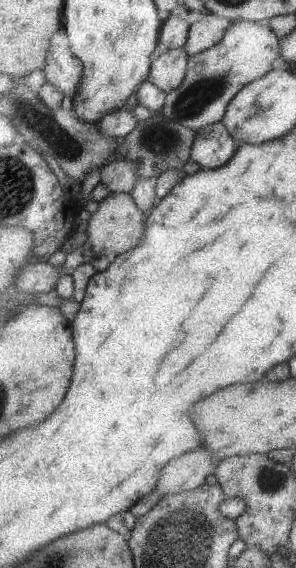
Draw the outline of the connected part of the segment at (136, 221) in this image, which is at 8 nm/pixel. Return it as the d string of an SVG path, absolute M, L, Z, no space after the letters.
M111 193L99 203L96 212L91 214L88 222L86 234L88 242L92 245L92 250L98 257L105 257L106 260L113 260L123 252L133 250L135 246L139 246L145 238L145 220L147 220L148 211L141 210L131 193Z

